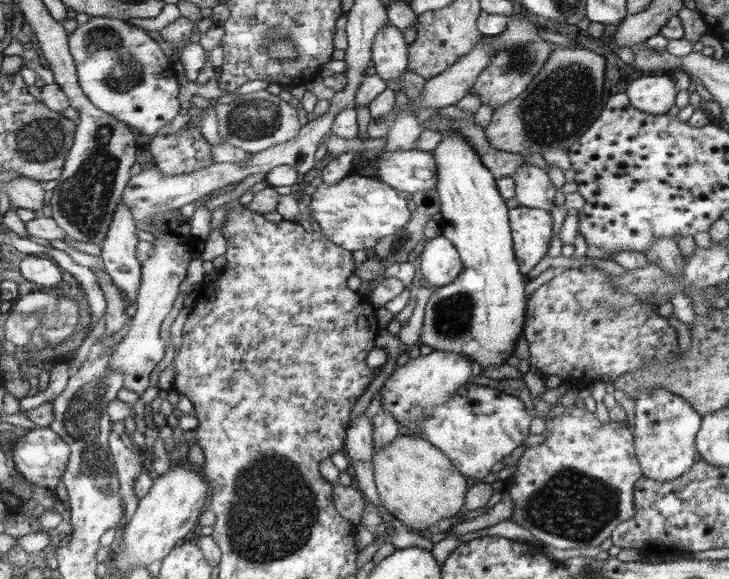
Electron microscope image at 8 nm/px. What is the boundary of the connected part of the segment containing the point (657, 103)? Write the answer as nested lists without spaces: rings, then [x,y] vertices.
[[[642,76],[630,82],[626,94],[642,112],[664,115],[675,105],[678,90],[668,76]]]

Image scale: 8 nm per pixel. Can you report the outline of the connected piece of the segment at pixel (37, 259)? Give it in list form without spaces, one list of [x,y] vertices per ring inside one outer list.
[[[30,255],[20,265],[21,275],[34,282],[40,291],[54,290],[58,282],[62,282],[63,270],[47,255]]]

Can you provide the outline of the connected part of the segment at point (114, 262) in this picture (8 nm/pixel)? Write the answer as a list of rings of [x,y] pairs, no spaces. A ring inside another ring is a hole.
[[[119,204],[114,211],[108,232],[101,244],[101,257],[105,264],[104,270],[114,281],[118,288],[121,288],[123,295],[130,303],[135,302],[137,292],[141,283],[141,262],[137,257],[137,246],[141,241],[139,239],[139,231],[136,228],[135,218],[124,204]]]

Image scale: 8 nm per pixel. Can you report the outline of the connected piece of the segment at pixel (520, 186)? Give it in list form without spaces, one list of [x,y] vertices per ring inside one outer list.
[[[525,162],[511,177],[515,180],[515,199],[521,206],[548,212],[554,209],[556,186],[539,166]]]

